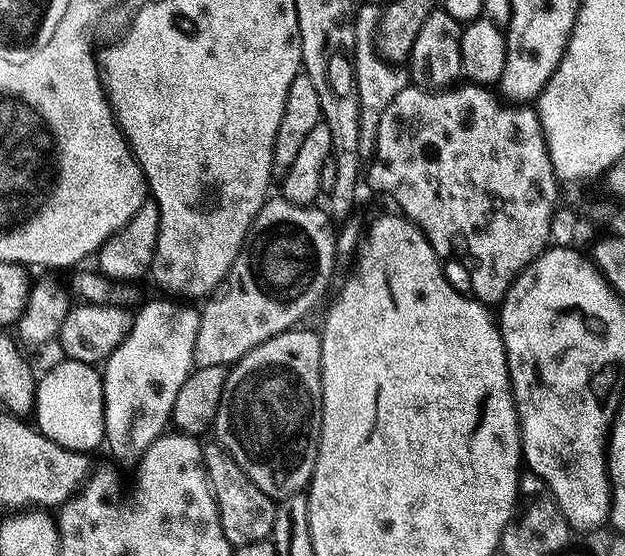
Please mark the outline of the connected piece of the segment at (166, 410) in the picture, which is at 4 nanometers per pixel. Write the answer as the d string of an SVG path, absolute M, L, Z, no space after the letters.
M177 300L169 301L173 302L147 303L148 301L146 301L136 311L131 332L123 340L123 344L119 344L119 348L115 348L115 352L103 366L105 384L104 441L107 446L109 442L109 450L117 458L130 458L130 460L140 458L141 453L166 431L173 417L173 405L179 394L180 386L194 369L193 348L201 319L200 313L189 307L192 305L182 304Z

